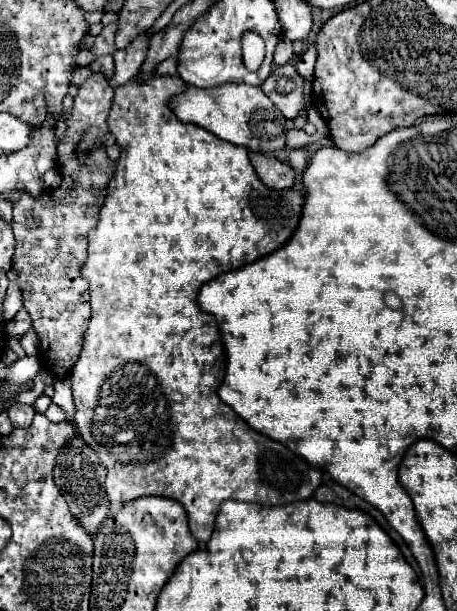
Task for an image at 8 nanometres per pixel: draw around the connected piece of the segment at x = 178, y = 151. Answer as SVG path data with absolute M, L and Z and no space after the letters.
M153 73L147 81L133 77L125 85L115 87L115 99L113 99L113 107L109 113L109 129L115 135L117 145L123 149L123 153L119 157L117 171L113 173L113 177L107 185L107 197L101 207L99 223L95 229L89 231L89 237L87 237L89 239L87 261L81 265L81 275L89 281L91 319L89 319L89 327L85 331L85 337L83 337L81 355L71 369L71 387L73 387L73 401L77 407L75 425L77 425L77 431L83 437L83 441L97 453L101 465L107 469L105 493L107 493L109 501L113 505L115 503L123 505L133 499L149 497L149 495L179 501L187 511L191 535L197 541L207 543L211 539L221 501L237 499L237 501L251 501L251 503L261 503L261 505L285 505L285 503L293 503L293 501L303 501L303 499L309 499L313 495L313 491L319 487L321 471L311 467L305 459L301 459L299 455L295 455L293 451L283 447L281 443L253 431L253 427L249 427L229 405L225 405L217 397L217 387L221 385L221 379L225 377L223 343L221 343L215 319L209 313L199 311L199 305L197 305L197 291L201 289L203 283L207 283L209 279L215 279L221 273L239 269L247 263L253 263L255 259L269 255L271 251L281 247L291 237L291 233L295 231L299 217L301 217L303 193L289 189L285 195L285 191L273 191L273 189L265 187L257 179L257 175L249 163L245 147L227 143L199 125L179 121L171 109L171 99L175 95L183 93L185 89L187 89L187 83L181 77L159 75L159 73Z

